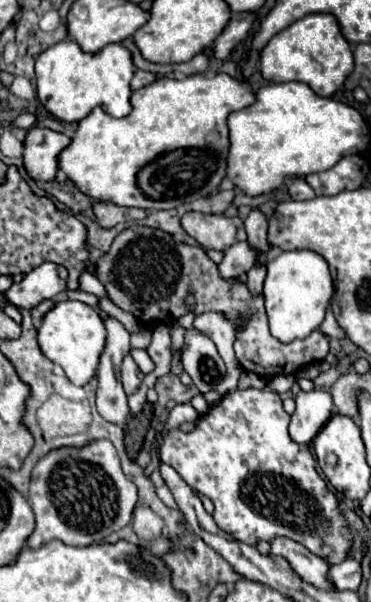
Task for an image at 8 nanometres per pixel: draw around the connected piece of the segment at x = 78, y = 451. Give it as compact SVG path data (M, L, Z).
M94 439L94 441L86 443L84 447L52 449L46 457L42 457L36 463L36 467L32 471L28 501L30 501L30 507L36 517L36 529L28 537L28 547L40 549L44 543L48 543L52 539L60 539L66 545L74 545L74 547L100 543L102 539L106 539L112 533L112 523L114 523L114 533L130 523L130 517L132 517L132 511L136 505L136 497L138 497L136 485L128 477L124 477L116 449L108 439Z

